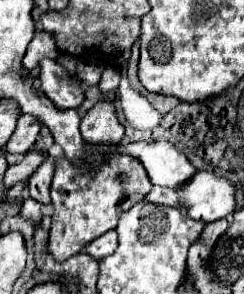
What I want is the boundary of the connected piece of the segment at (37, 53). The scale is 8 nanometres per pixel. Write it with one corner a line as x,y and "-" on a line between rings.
37,31
33,41
29,43
29,49
27,49
27,55
23,59
23,67
25,71
31,71
43,57
51,57
51,59
57,59
59,51
53,43
53,37
47,33
47,31

